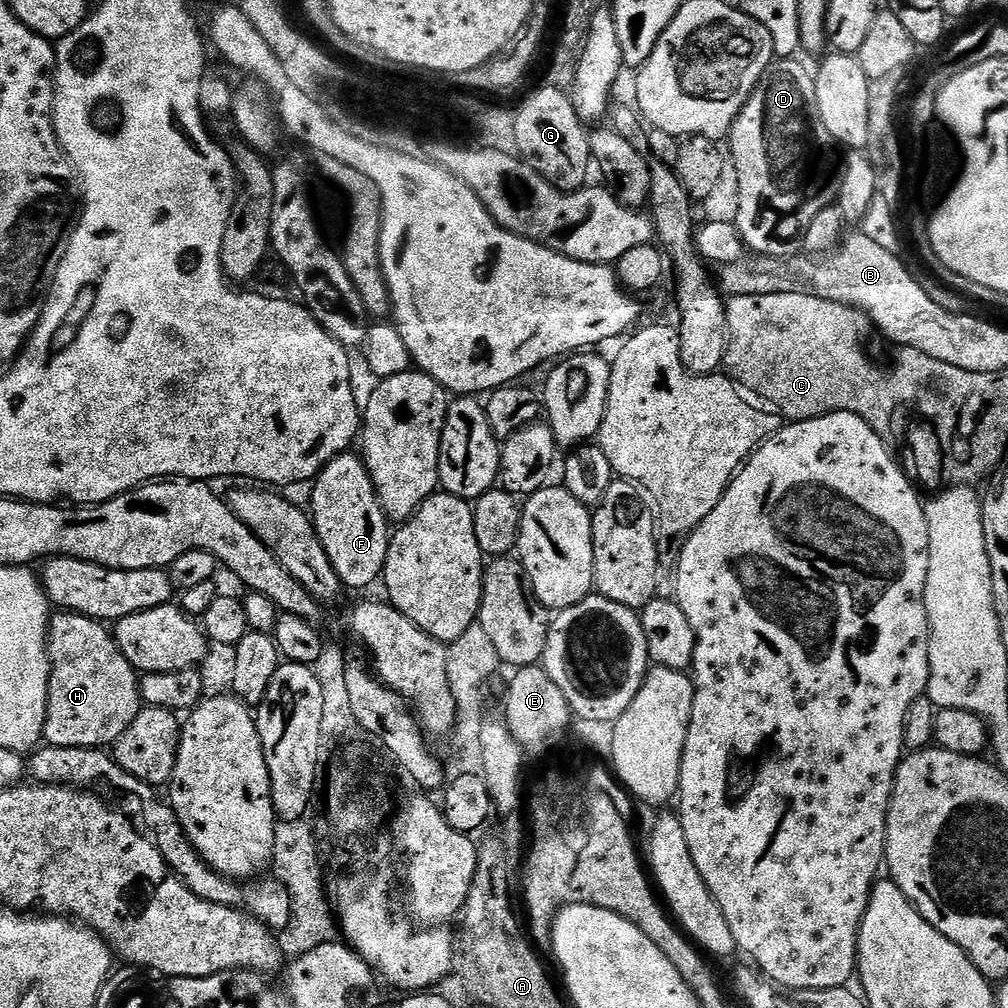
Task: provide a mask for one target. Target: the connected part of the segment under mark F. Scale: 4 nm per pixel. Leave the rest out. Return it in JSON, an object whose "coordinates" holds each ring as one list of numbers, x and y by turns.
{"coordinates":[[349,450,335,456,320,471,312,488,310,515,318,538,338,574,341,585,352,588,368,588,381,579,388,541,390,521,376,493,368,468,355,451]]}

